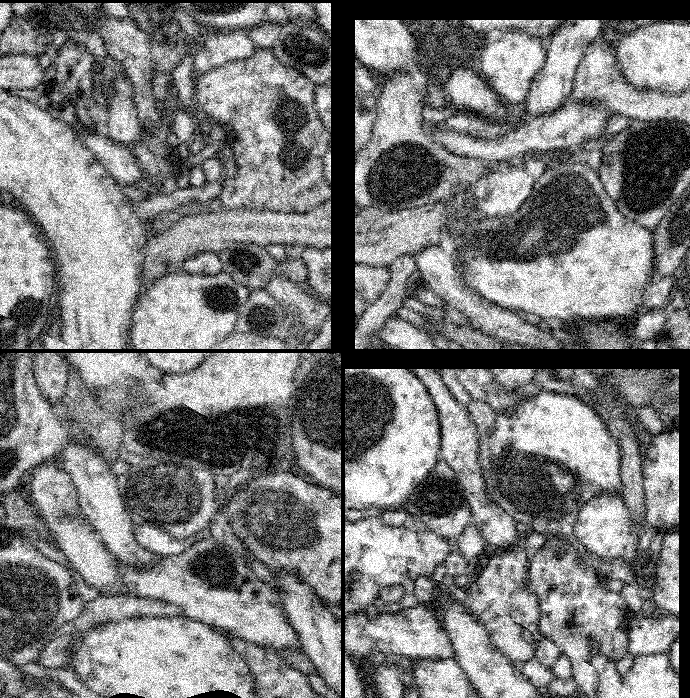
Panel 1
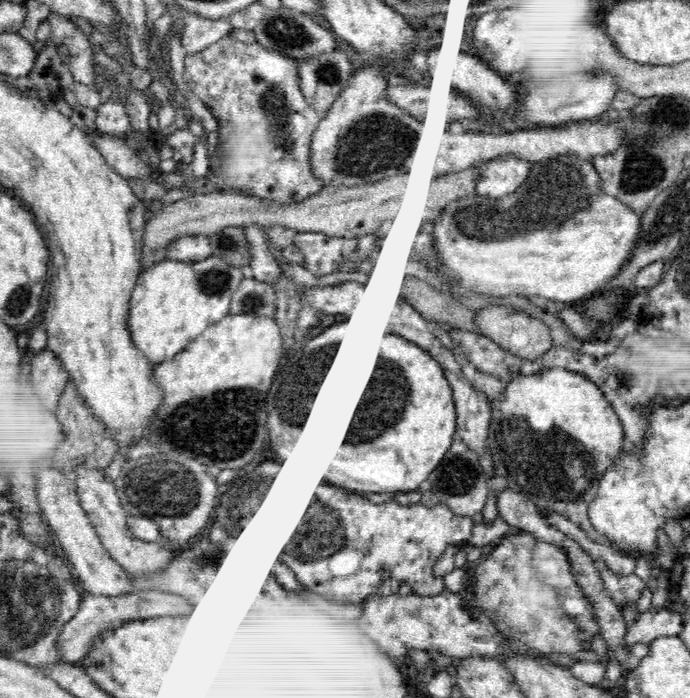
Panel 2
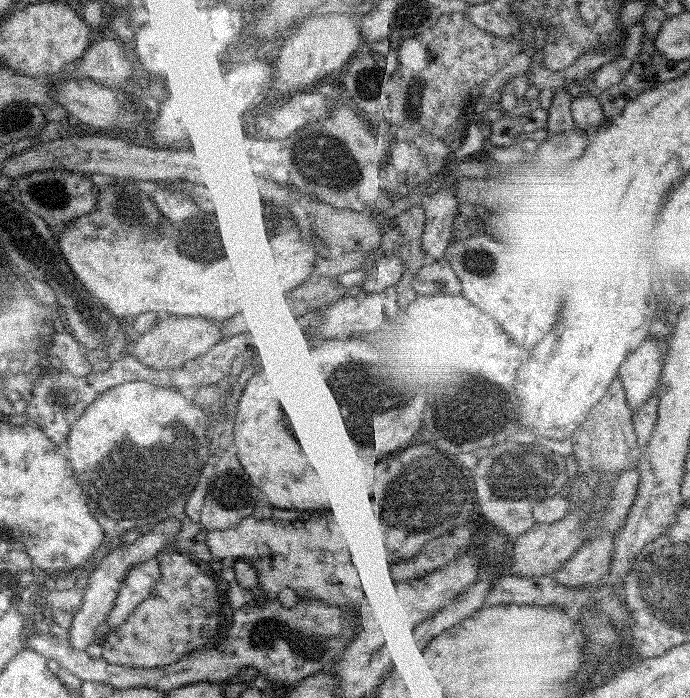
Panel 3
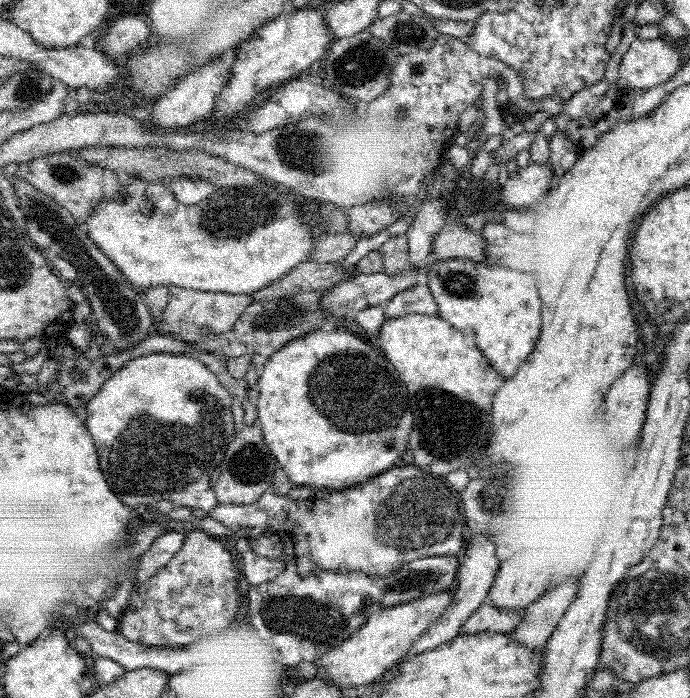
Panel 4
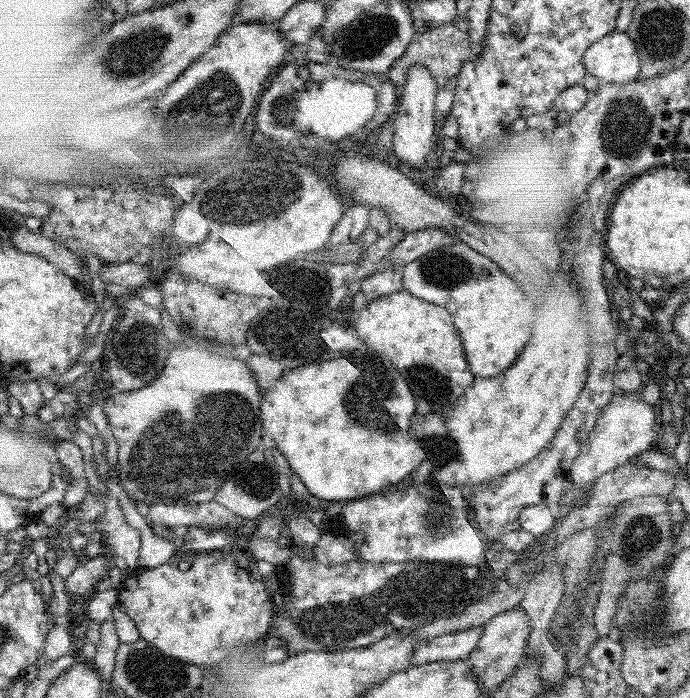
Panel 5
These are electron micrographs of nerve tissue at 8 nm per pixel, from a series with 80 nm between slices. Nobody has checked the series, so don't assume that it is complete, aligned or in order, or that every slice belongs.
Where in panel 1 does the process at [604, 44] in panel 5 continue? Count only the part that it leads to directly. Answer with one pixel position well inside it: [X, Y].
[23, 73]

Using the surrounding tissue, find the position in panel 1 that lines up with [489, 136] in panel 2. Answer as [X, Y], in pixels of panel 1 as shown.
[500, 157]

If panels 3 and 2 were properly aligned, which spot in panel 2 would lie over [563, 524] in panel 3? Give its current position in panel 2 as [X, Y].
[126, 540]

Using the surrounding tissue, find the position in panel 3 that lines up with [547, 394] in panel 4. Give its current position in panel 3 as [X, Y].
[563, 372]

